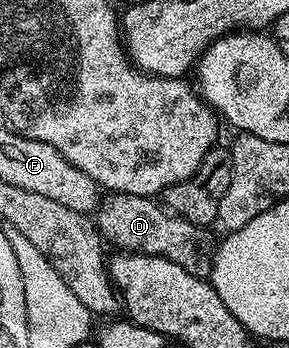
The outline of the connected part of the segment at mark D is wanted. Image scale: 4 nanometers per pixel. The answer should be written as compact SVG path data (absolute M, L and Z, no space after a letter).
M109 192L101 200L95 214L94 224L103 240L109 246L126 253L145 253L155 257L170 259L170 263L178 263L182 271L190 271L190 275L207 278L212 271L212 257L216 253L216 245L207 228L203 225L195 225L186 219L182 219L177 213L170 213L159 200L150 197L139 197L129 193Z

